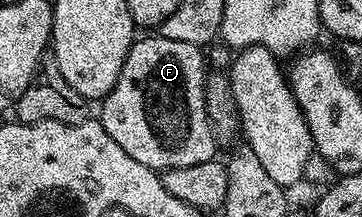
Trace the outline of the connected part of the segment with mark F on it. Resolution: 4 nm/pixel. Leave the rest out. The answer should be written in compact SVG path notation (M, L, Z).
M158 33L149 35L152 35L149 39L137 38L128 50L114 89L110 89L108 96L99 104L98 122L110 137L114 137L114 141L118 141L118 145L122 145L122 149L126 149L126 153L130 153L130 157L134 157L134 161L154 172L211 163L217 158L218 148L211 137L204 100L205 52L194 45L186 45L186 41L170 41Z

